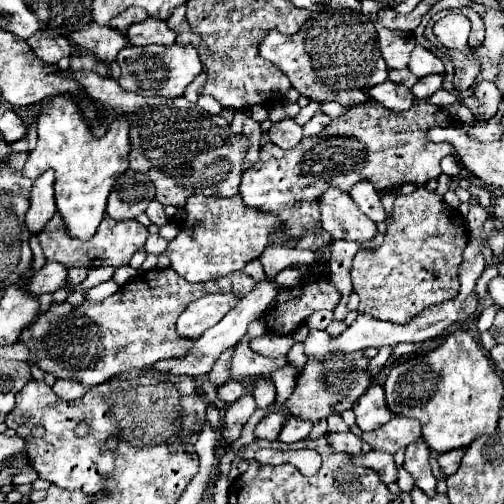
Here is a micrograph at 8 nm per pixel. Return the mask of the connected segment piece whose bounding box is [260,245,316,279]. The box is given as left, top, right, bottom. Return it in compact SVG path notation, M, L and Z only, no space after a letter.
M270 245L260 257L260 263L264 265L266 279L274 279L282 269L290 265L312 265L314 253L312 251L292 251L286 245Z

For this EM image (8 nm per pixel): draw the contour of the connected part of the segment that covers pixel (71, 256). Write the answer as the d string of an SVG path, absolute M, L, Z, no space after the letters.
M56 213L52 217L52 221L44 227L44 231L38 235L40 239L40 247L46 255L48 261L58 261L67 268L72 267L122 267L128 265L130 257L144 247L144 241L148 239L148 229L144 225L140 225L138 221L114 221L110 217L104 217L104 221L100 223L96 235L88 241L80 241L74 237L68 237L66 229L64 229L64 221L62 217Z

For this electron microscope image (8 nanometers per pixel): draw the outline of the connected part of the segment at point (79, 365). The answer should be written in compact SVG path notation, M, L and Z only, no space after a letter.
M172 267L166 269L150 269L150 271L138 271L136 277L132 277L128 283L124 283L114 295L100 303L84 301L82 305L70 305L70 303L52 303L52 307L38 315L38 319L26 327L20 333L20 341L28 347L30 359L28 363L38 365L42 371L52 373L58 379L74 379L80 381L86 389L100 385L114 377L120 371L128 371L134 367L148 367L162 359L182 359L188 355L188 351L194 347L192 339L180 337L176 333L176 321L180 313L186 309L188 303L208 295L208 293L234 293L236 297L248 295L256 287L256 279L246 275L244 271L236 271L228 277L220 277L216 281L206 283L188 283L180 275L174 273Z

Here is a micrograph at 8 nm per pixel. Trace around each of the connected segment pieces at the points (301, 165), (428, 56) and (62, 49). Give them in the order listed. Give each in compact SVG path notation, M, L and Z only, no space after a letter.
M480 81L478 87L474 89L474 97L478 99L478 111L474 113L474 123L460 123L456 121L446 107L436 107L430 105L426 101L416 101L412 105L412 109L408 109L408 113L388 113L388 109L384 109L378 101L366 101L362 105L354 105L350 107L350 111L346 111L344 115L336 117L330 121L330 125L312 137L304 137L294 149L280 149L274 143L266 143L260 151L260 161L248 169L242 175L242 183L240 183L240 197L244 201L246 207L258 209L262 213L272 213L282 221L282 231L292 233L294 239L304 237L310 229L314 229L316 225L320 225L320 209L318 209L318 199L324 195L324 191L328 187L338 187L346 193L350 193L352 185L356 185L356 181L370 181L374 185L374 189L378 193L382 191L392 191L398 189L404 183L414 183L414 185L426 185L426 181L436 179L442 171L440 171L440 161L446 155L454 155L454 147L450 143L432 143L428 141L426 133L428 129L436 127L436 125L476 125L478 121L488 121L494 117L496 107L500 103L500 91L496 89L494 83L490 81Z
M416 45L416 49L412 51L412 59L410 59L410 67L408 67L418 79L426 77L426 75L434 75L434 73L444 73L444 63L432 55L428 49L424 49L422 45Z
M36 31L30 39L28 45L34 49L36 57L42 59L44 63L58 63L62 57L70 57L70 43L64 37L48 37L44 31Z

